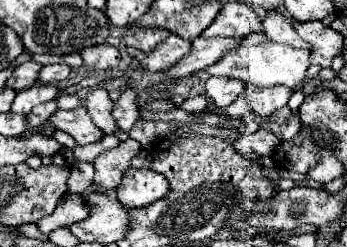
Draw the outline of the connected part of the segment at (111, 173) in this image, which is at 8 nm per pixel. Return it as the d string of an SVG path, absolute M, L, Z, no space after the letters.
M128 138L118 148L102 152L94 160L94 182L104 188L118 188L120 180L124 178L124 172L128 172L130 160L138 154L138 142Z

